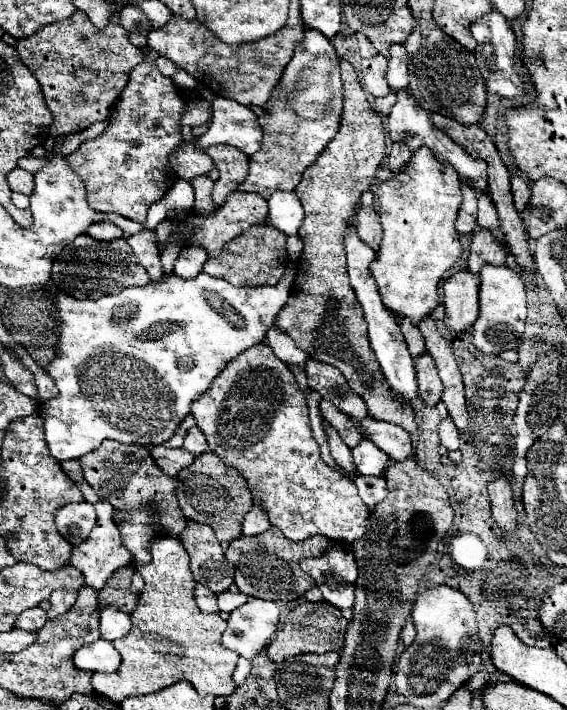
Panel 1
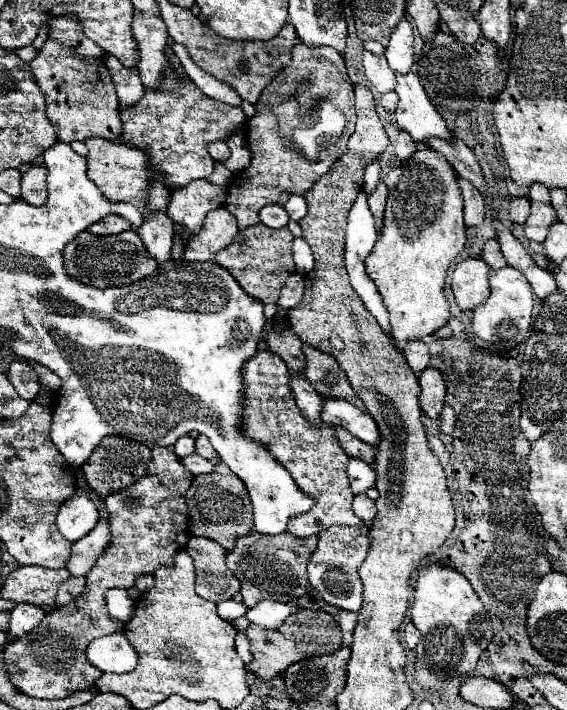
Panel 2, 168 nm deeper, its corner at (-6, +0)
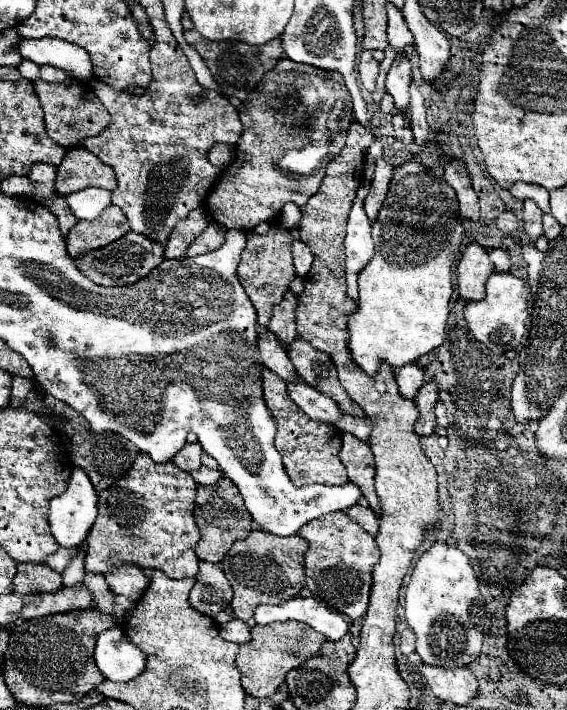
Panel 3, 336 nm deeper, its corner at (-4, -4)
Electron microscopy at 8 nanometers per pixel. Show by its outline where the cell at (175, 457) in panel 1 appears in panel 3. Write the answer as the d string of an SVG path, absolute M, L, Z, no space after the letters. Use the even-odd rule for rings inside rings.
M201 465L197 471L191 473L193 479L199 483L199 485L215 485L219 481L219 477L223 475L219 469L209 469L205 465Z

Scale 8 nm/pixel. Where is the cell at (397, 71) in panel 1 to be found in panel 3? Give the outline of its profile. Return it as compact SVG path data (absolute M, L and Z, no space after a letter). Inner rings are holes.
M387 3L387 13L389 13L387 41L395 49L395 55L405 55L405 47L413 45L413 35L403 19L403 13L393 3Z

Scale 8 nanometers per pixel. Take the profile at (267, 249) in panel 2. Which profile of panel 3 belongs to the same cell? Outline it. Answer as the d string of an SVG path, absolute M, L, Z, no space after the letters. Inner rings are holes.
M271 227L267 235L257 235L255 231L247 233L247 245L241 253L241 261L237 267L239 281L249 295L251 303L257 309L257 323L261 327L267 327L271 319L271 311L275 305L279 305L289 291L289 283L295 279L295 267L291 259L291 243L293 237L285 227Z

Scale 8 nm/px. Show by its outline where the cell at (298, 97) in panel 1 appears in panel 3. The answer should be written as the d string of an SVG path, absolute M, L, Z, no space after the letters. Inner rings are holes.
M285 57L247 95L239 109L239 117L243 123L243 137L237 143L235 161L221 173L221 179L209 193L207 209L211 217L227 229L251 231L261 221L277 221L287 201L305 205L307 199L319 189L321 179L325 177L325 165L345 147L345 137L353 121L353 107L351 95L339 73L317 67L311 69L311 65L295 63Z

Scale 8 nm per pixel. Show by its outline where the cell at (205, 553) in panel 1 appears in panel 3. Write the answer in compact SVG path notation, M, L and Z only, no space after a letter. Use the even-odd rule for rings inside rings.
M199 561L197 583L191 589L189 599L197 611L209 617L215 617L215 613L225 611L229 607L233 599L233 589L219 565L209 561Z

